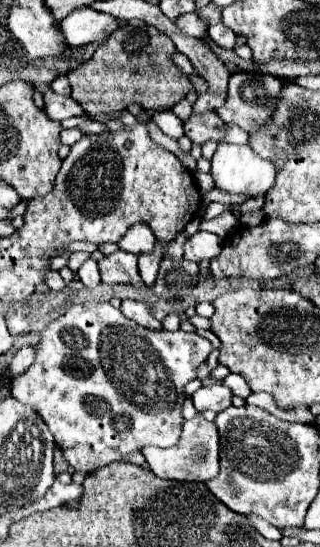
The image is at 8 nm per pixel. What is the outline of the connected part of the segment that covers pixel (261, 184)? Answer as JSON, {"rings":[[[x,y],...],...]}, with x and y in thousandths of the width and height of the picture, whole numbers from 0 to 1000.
{"rings":[[[681,261],[681,272],[663,287],[663,327],[675,346],[713,349],[713,353],[769,353],[781,360],[831,356],[856,335],[863,305],[794,280],[781,265],[719,265],[719,261]]]}

